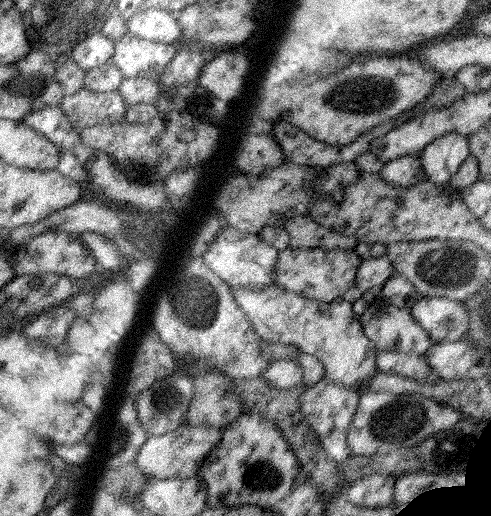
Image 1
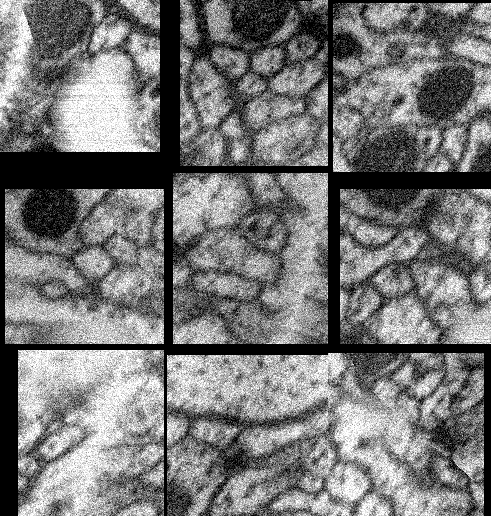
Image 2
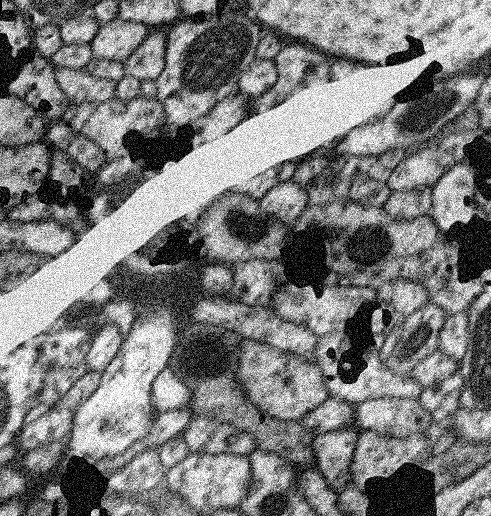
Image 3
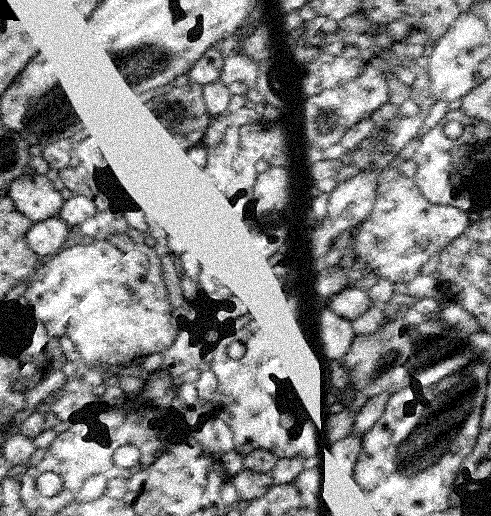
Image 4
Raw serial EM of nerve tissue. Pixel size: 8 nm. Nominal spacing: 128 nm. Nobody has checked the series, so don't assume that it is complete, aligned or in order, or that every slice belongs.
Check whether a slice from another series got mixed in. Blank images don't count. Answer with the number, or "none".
4

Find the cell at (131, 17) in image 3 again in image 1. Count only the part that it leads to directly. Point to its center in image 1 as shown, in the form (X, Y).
(155, 25)

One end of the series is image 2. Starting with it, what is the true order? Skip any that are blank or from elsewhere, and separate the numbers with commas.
2, 3, 1

